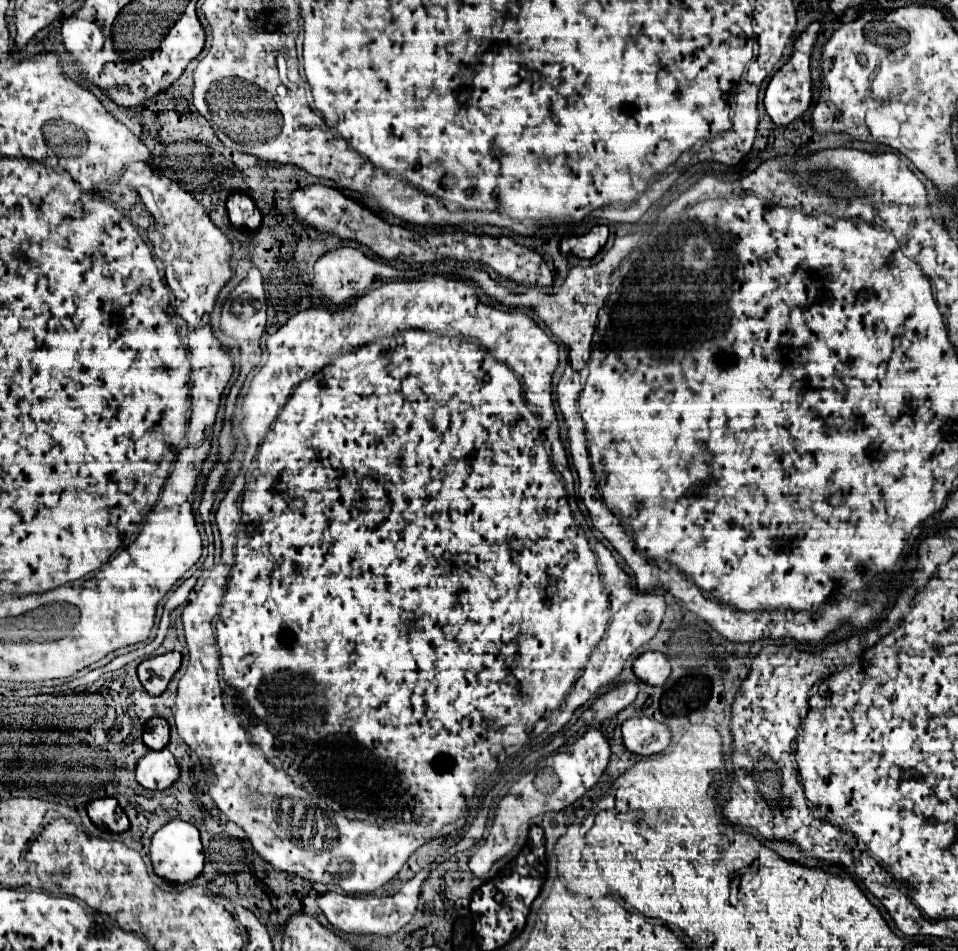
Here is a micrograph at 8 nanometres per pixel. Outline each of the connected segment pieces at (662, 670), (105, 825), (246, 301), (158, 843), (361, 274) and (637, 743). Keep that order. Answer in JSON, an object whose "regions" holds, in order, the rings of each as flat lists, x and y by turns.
{"regions":[[[645,652,633,662,633,672,641,682,659,688,669,678,671,666,661,652]],[[115,798,93,800,93,802,89,802,87,812,89,812,91,822,99,830,105,830,105,832,109,830,113,834,119,834,119,832,125,832,129,828,129,818]],[[251,268,247,278,241,280,235,290,227,296,227,300,223,302,221,308,221,320,219,320,219,328,225,336,233,338,239,344,239,358,241,358,241,378,245,378,245,374,249,370,253,370,255,366,259,366,261,360,261,348,259,348,259,338,265,332,265,290,263,290,263,280,261,274,257,272,257,268]],[[171,820,163,828,159,828,151,840,151,860,153,860,155,874,159,878,163,878,165,882,177,882,177,884,191,882,193,878,197,878,201,874,201,868,203,868,203,866,199,866,203,860,203,852,199,848,201,848,199,830,195,826,191,826,189,822]],[[339,248,339,250,327,252,315,262,315,284,333,306,339,306,339,304,359,296,357,292,367,290,369,284,375,282,377,278,383,280,383,278,403,278,403,276,405,276,405,272,399,272,399,270,391,268,389,264,371,260,361,250,355,250,355,248]],[[645,716,629,718,621,726,621,730,623,730,625,748,637,756,659,754,669,746,669,740,671,740,669,728,665,728,665,724]]]}

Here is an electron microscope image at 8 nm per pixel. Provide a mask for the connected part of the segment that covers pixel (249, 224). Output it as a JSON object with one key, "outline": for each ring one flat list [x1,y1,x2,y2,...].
{"outline":[[233,194,229,200,227,200,227,214,229,214,229,220,231,224,237,228,237,230,245,230,245,232,255,232,259,230,261,226,261,212,257,210,255,202,247,196,247,194]]}

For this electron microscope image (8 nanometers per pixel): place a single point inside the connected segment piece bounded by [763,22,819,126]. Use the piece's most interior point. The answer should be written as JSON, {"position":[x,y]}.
{"position":[788,96]}

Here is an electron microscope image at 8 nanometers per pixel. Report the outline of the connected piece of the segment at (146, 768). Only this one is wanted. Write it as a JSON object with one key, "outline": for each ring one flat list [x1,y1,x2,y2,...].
{"outline":[[163,748,159,752,149,752,137,762,137,782,147,790,165,790,175,784,181,776,181,768,175,756]]}

